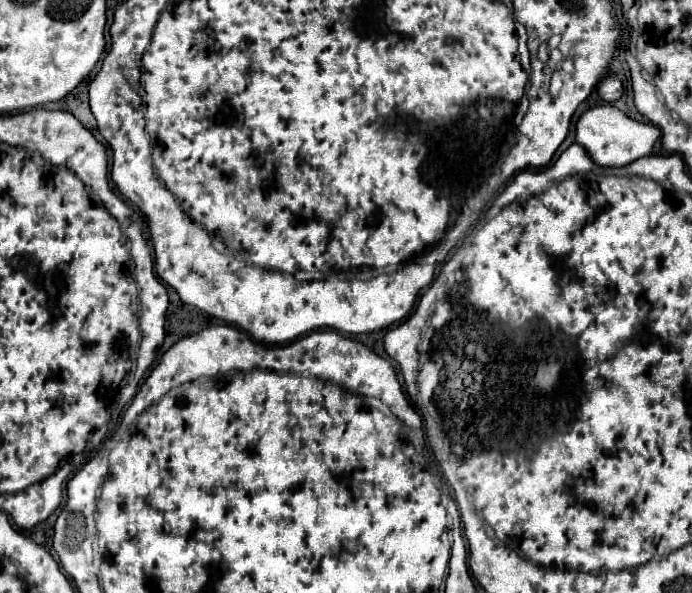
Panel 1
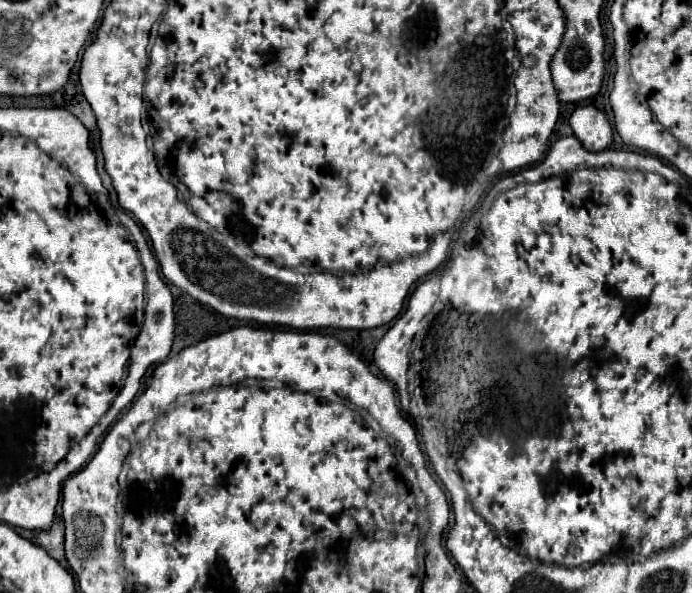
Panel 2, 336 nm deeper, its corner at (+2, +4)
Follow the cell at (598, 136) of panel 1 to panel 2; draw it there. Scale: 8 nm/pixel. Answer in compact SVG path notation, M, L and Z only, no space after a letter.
M594 105L576 107L570 115L570 127L588 151L604 151L612 143L612 125L604 111Z

